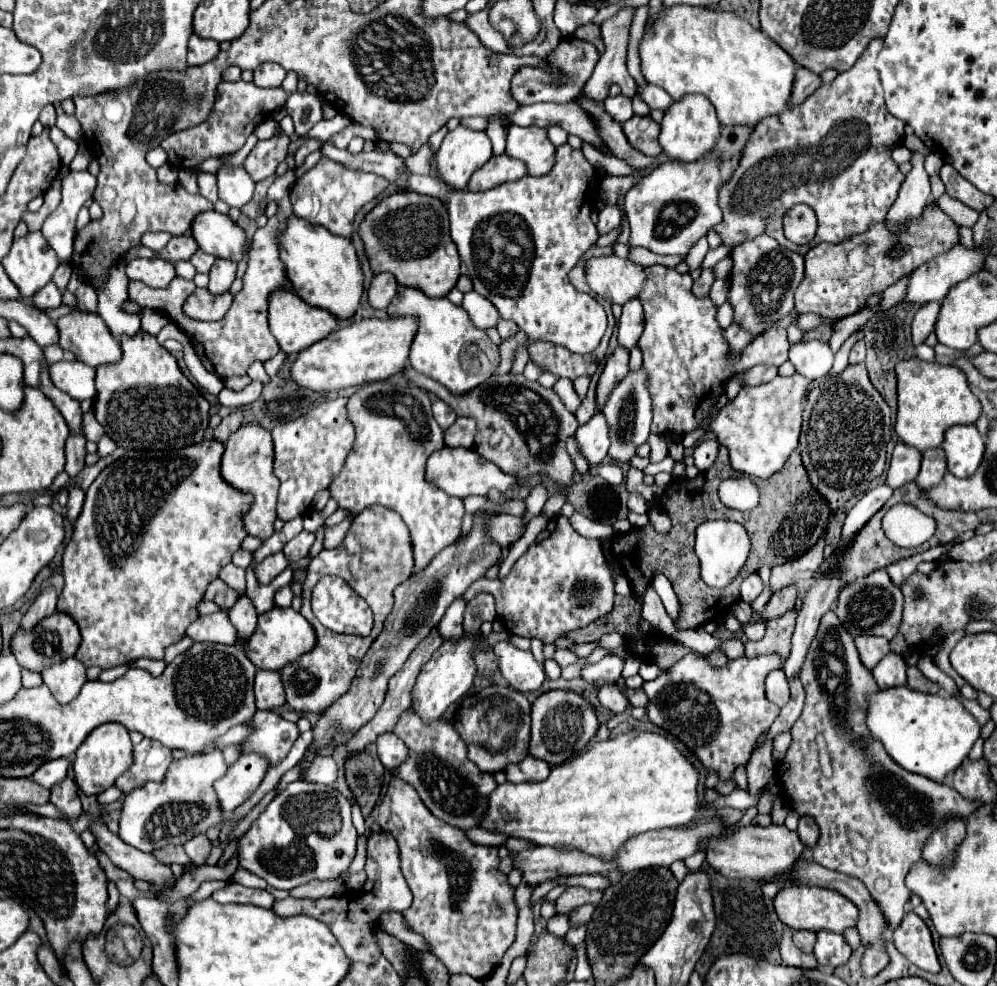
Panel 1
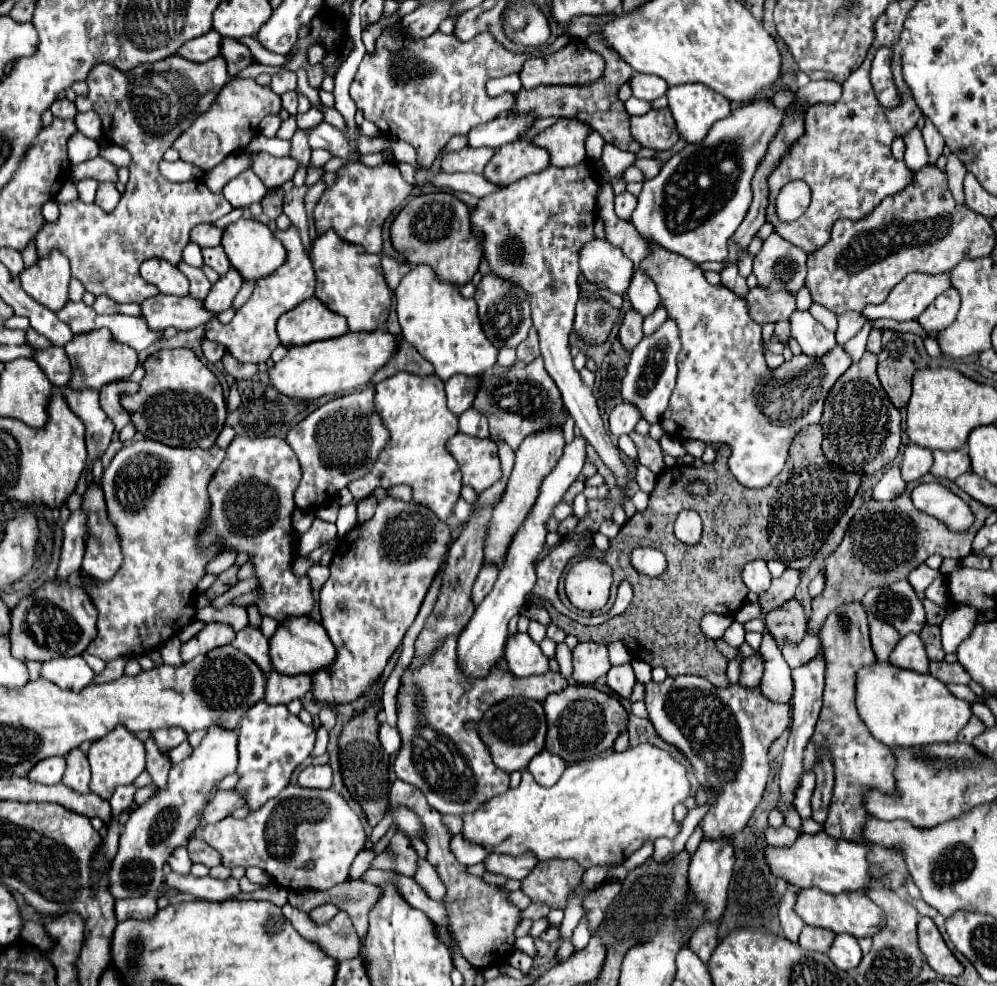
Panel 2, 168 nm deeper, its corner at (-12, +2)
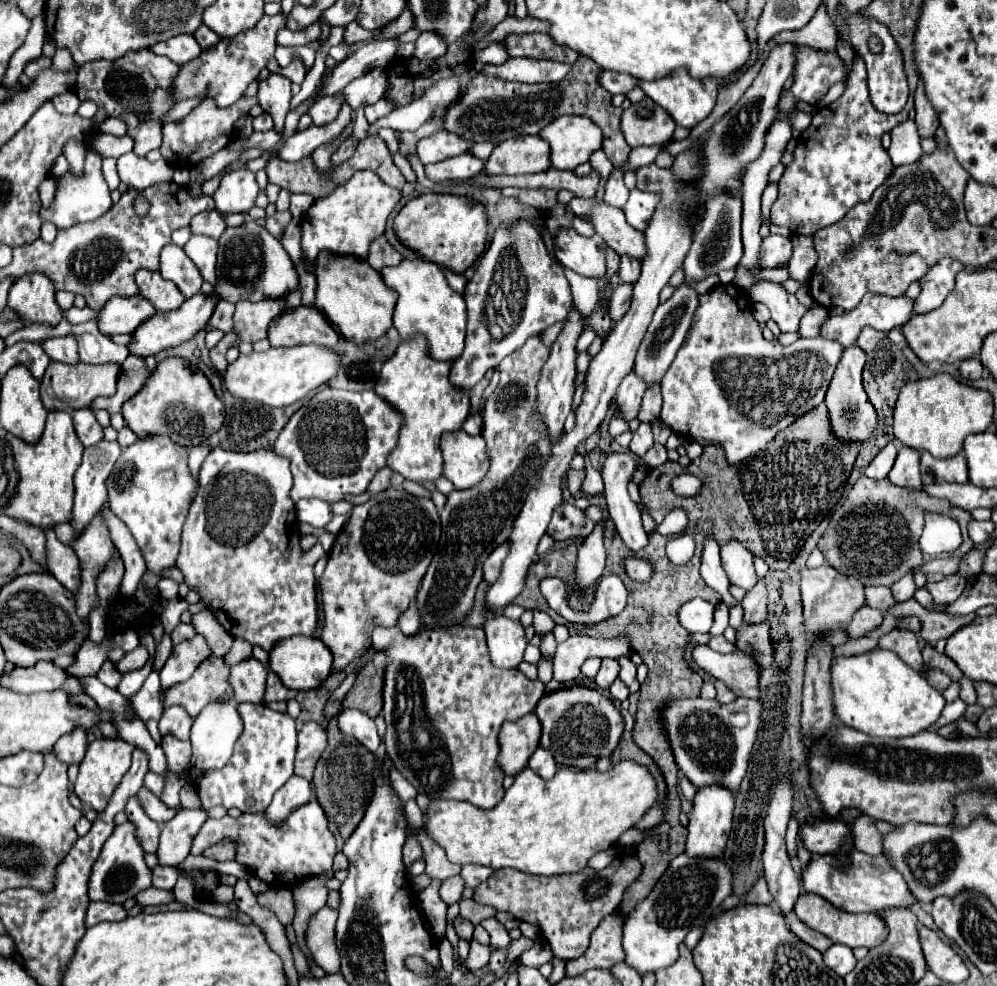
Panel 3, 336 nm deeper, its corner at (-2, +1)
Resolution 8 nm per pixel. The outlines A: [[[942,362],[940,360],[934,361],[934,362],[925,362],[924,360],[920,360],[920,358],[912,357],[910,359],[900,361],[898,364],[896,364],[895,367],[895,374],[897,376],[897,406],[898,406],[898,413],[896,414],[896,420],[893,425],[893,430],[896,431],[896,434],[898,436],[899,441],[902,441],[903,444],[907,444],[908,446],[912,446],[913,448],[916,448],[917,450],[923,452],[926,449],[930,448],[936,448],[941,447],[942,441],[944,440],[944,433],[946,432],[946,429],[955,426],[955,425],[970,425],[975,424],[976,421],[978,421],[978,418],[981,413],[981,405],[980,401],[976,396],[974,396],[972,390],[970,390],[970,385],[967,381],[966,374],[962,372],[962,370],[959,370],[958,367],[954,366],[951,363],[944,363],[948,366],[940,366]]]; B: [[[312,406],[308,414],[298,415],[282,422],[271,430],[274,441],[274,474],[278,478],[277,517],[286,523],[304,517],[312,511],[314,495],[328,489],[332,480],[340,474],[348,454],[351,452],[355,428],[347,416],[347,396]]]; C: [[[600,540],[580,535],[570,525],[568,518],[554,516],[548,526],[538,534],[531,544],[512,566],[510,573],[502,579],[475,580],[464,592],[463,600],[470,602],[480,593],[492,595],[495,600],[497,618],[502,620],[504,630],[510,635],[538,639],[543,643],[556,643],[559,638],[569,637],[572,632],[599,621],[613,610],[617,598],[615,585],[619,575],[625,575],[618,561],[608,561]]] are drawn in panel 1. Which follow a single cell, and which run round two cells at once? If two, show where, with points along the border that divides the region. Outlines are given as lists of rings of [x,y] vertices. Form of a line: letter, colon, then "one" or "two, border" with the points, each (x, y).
A: one
B: one
C: one

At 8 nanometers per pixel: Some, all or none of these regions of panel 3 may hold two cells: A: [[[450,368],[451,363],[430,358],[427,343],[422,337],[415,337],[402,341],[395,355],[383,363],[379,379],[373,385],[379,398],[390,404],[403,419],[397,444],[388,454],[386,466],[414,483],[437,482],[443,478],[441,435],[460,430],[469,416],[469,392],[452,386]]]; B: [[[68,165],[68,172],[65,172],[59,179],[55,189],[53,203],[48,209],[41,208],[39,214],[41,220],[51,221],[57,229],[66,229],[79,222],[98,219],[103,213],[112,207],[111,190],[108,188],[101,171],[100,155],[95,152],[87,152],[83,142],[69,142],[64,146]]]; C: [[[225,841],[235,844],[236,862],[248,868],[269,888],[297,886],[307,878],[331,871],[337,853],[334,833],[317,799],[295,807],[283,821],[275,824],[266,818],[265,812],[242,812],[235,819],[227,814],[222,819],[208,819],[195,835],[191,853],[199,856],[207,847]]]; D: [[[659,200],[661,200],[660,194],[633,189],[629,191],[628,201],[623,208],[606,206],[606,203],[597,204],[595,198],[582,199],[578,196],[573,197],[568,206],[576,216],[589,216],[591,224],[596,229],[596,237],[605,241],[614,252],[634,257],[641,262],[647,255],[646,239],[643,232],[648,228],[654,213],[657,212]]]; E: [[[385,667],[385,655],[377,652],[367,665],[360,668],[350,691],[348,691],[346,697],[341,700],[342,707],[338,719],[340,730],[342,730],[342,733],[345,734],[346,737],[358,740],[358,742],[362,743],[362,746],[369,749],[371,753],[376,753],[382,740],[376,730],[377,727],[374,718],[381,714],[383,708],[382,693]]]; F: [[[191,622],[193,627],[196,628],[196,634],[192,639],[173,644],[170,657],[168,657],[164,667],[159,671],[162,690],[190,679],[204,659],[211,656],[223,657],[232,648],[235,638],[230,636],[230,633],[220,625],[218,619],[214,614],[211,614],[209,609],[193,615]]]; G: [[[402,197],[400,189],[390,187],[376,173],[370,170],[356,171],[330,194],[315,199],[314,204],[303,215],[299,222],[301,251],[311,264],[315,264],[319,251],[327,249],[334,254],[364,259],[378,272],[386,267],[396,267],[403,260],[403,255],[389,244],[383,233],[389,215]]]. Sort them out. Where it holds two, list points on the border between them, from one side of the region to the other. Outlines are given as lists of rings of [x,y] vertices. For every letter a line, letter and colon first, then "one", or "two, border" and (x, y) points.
A: one
B: two, border (87, 152), (84, 158), (82, 175), (79, 177), (68, 172)
C: one
D: two, border (623, 208), (625, 220), (642, 232)
E: two, border (341, 712), (345, 708), (357, 708), (373, 718)
F: two, border (196, 634), (201, 634), (207, 641), (211, 655)
G: two, border (383, 234), (378, 236), (369, 245), (367, 257), (364, 259)

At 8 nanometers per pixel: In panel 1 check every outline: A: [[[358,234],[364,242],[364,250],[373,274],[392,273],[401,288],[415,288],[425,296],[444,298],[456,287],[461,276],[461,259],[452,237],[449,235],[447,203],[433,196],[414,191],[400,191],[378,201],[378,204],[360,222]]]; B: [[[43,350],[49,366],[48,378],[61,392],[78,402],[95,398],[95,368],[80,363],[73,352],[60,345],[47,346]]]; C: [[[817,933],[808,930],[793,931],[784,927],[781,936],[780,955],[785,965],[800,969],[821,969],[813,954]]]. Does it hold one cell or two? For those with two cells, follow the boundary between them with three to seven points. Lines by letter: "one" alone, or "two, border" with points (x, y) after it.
A: one
B: two, border (77, 361), (57, 361), (49, 366)
C: two, border (793, 931), (791, 934), (792, 942), (802, 951), (812, 953)

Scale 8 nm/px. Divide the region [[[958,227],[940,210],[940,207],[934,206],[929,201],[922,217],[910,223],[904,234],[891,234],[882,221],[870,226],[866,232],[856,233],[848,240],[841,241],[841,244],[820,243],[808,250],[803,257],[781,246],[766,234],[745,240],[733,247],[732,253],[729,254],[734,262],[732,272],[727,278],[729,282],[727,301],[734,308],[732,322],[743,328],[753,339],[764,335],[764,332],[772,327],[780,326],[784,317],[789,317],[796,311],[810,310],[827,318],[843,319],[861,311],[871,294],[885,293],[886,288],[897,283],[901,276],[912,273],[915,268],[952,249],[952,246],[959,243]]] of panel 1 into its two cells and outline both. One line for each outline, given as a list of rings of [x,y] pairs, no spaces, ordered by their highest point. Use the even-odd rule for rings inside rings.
[[[929,201],[923,210],[922,217],[910,223],[904,234],[891,234],[882,221],[870,226],[866,232],[856,233],[848,240],[841,241],[841,244],[824,242],[814,246],[803,256],[805,273],[794,295],[796,311],[810,310],[827,318],[840,319],[861,311],[868,296],[885,293],[886,288],[897,283],[901,276],[912,273],[915,268],[936,259],[936,256],[943,255],[959,243],[958,227],[949,216],[946,216],[945,212],[940,210],[940,207],[934,206]]]
[[[760,234],[737,244],[729,257],[734,262],[727,278],[727,301],[734,308],[732,322],[749,333],[752,339],[780,326],[784,317],[796,312],[794,295],[805,273],[805,260],[801,254],[781,246],[766,234]]]

